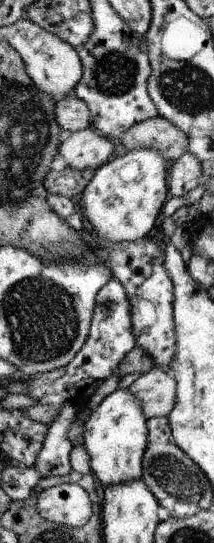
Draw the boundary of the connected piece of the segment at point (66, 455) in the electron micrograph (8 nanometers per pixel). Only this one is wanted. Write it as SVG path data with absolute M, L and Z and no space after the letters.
M67 402L63 404L55 420L50 422L39 456L33 464L41 478L65 476L72 471L70 452L73 445L69 440L69 428L75 419L76 411L77 406Z

